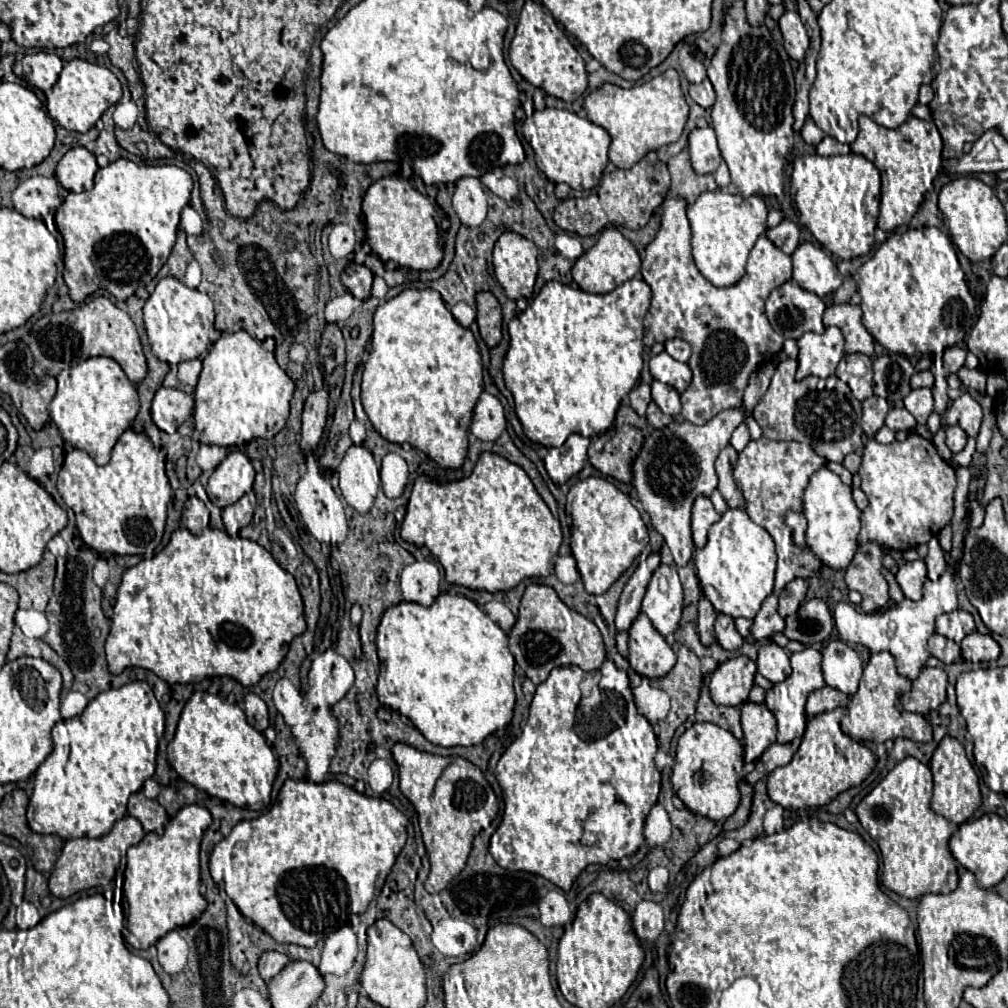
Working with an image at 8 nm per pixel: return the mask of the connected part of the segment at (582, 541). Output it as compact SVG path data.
M595 476L571 486L567 494L567 512L573 518L571 550L585 590L589 594L603 594L649 544L647 526L627 494L605 478Z

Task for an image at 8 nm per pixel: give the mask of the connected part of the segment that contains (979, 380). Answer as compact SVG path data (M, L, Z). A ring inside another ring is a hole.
M961 368L959 372L959 378L961 378L961 384L967 388L967 390L977 390L981 394L985 394L985 380L987 380L987 374L981 372L981 370L969 370L969 368Z

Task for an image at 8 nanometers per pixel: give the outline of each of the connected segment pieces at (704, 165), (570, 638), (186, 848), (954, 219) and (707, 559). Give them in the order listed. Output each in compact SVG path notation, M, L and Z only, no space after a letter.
M711 126L695 128L689 134L689 154L695 174L713 174L717 170L721 164L721 152Z
M541 584L527 586L521 598L517 622L509 634L509 648L515 656L515 662L527 674L527 678L533 680L533 684L541 684L557 666L575 664L581 670L591 672L599 670L605 662L603 638L595 622L567 608L551 586Z
M183 806L165 826L163 836L157 836L155 832L149 832L139 844L131 846L127 850L127 868L125 868L125 882L123 882L123 894L129 902L129 912L126 918L126 927L129 931L125 938L127 944L133 949L143 950L149 948L151 944L155 944L161 936L165 936L167 932L187 926L193 920L197 920L197 916L201 916L201 912L207 908L205 898L199 892L199 844L201 844L201 836L203 832L209 828L211 824L211 814L207 808L203 806Z
M961 176L945 184L939 192L939 210L947 222L951 242L971 262L983 262L983 260L993 258L995 252L1001 248L1001 244L1007 242L1005 210L995 190L977 178Z
M735 508L735 510L727 510L721 520L717 524L711 526L709 530L709 540L705 544L705 548L695 552L695 568L697 568L697 578L701 584L701 590L705 594L705 598L713 604L713 608L721 614L727 614L731 618L749 618L753 620L755 614L759 612L763 600L773 592L773 582L775 582L775 562L777 562L777 554L775 554L775 542L769 536L769 532L761 526L757 526L745 510Z

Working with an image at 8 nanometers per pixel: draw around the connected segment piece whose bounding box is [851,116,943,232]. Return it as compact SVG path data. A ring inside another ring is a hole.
M859 116L859 134L851 144L851 150L871 160L881 172L881 210L877 218L877 228L883 232L893 232L895 228L909 224L925 192L931 188L933 178L941 170L941 136L933 122L919 120L911 116L899 128L889 130L875 124L869 116Z

